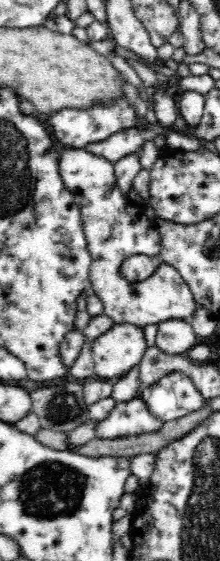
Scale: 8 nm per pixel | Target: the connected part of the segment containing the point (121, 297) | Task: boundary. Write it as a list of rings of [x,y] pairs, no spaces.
[[[67,149],[60,155],[59,171],[79,206],[84,234],[92,257],[89,277],[91,289],[103,302],[105,315],[114,323],[132,323],[145,327],[167,319],[189,321],[197,302],[191,288],[172,265],[161,262],[143,281],[131,283],[119,274],[120,265],[132,255],[159,256],[162,241],[159,230],[148,222],[143,205],[129,200],[117,185],[114,162],[81,149]]]

